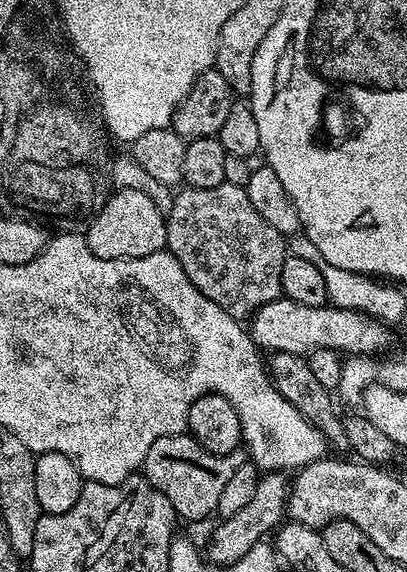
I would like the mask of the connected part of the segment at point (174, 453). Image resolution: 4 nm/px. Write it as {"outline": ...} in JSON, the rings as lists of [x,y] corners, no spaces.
{"outline":[[[168,435],[159,437],[151,449],[147,449],[147,457],[143,464],[143,478],[148,481],[171,505],[176,509],[178,516],[185,519],[205,519],[216,512],[219,505],[219,496],[227,481],[235,474],[235,469],[247,461],[244,450],[238,449],[226,455],[216,455],[203,445],[199,445],[192,435]]]}

